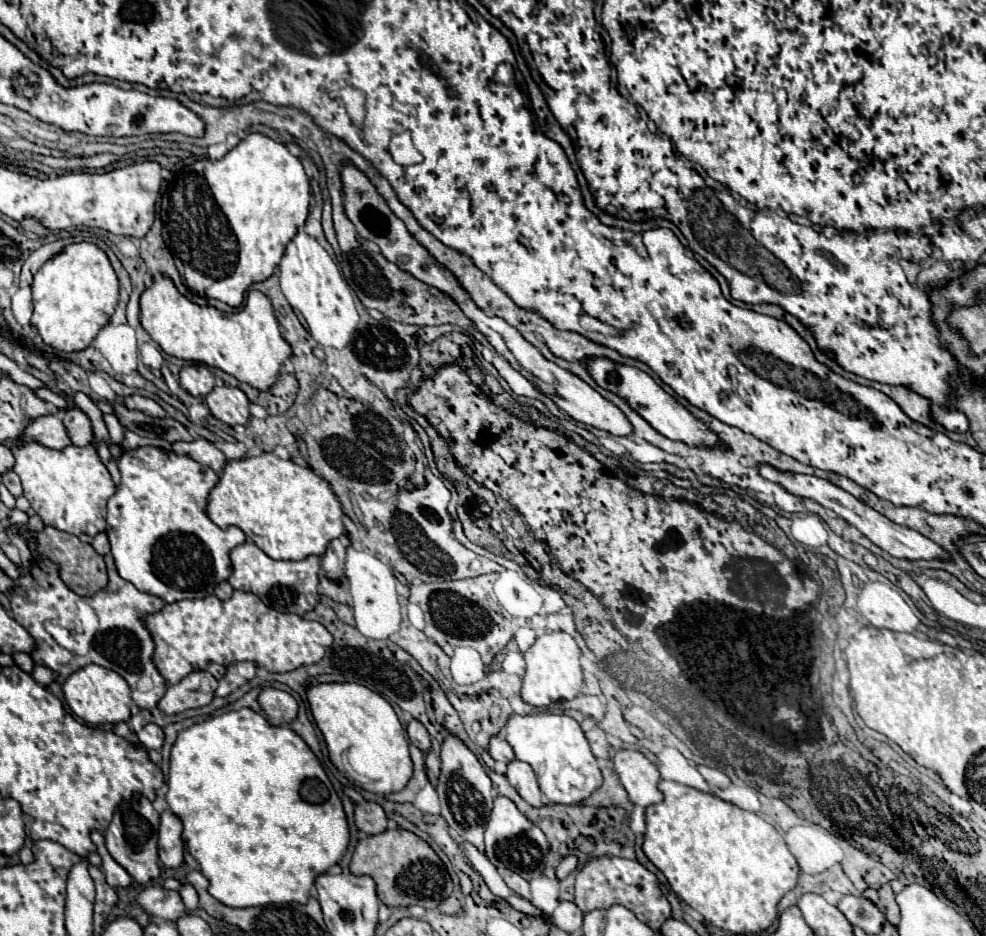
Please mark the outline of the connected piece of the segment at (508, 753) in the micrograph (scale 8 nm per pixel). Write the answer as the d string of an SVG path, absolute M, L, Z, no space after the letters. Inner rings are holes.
M493 737L491 739L491 743L489 743L489 755L495 759L495 761L499 761L499 763L505 763L505 765L509 765L513 759L515 759L515 753L513 753L513 749L507 745L507 741L503 741L503 737Z

